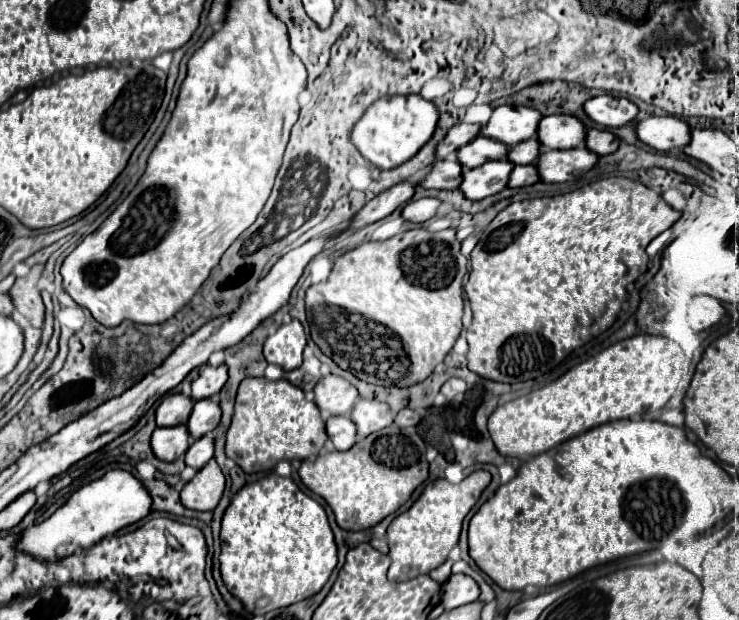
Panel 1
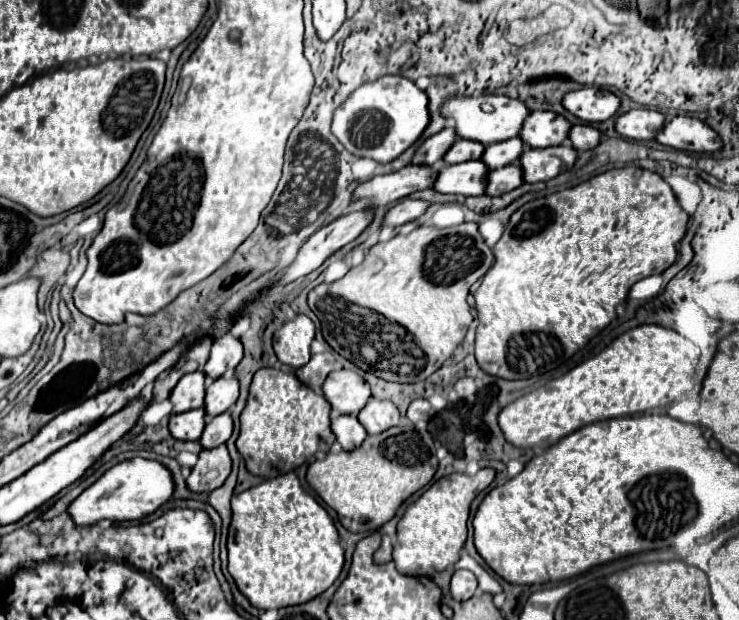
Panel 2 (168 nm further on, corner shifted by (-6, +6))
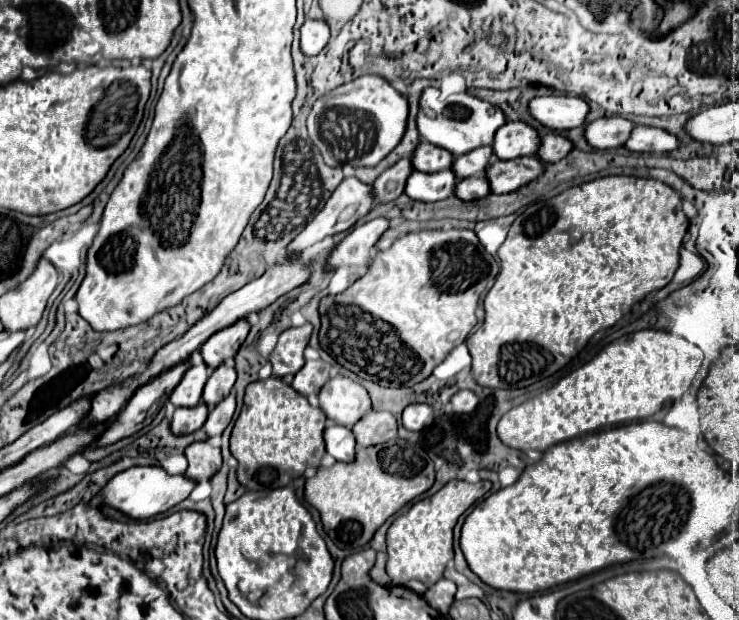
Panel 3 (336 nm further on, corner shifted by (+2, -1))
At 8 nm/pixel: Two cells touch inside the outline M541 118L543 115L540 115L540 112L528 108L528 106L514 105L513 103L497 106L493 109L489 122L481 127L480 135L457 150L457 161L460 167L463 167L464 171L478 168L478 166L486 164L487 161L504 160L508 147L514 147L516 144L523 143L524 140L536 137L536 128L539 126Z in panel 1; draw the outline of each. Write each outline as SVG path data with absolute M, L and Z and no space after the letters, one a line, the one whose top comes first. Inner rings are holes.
M506 105L497 106L489 122L481 127L480 135L486 139L496 140L504 147L514 147L536 137L536 128L543 118L540 112L528 106Z
M478 135L469 144L464 144L457 150L457 161L460 167L463 167L463 171L478 168L478 166L486 164L487 161L504 160L507 150L508 147L496 143L496 140Z

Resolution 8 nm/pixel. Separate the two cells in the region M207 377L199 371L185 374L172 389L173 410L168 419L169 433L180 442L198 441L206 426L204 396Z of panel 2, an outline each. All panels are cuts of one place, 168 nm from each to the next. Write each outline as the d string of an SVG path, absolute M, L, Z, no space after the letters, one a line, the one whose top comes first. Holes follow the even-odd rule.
M199 371L185 374L172 389L171 404L172 414L181 414L188 410L204 408L204 396L206 394L207 377Z
M204 408L172 414L168 419L169 433L180 442L198 441L206 426Z

